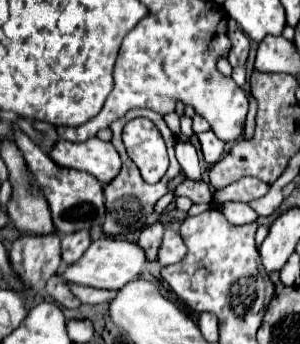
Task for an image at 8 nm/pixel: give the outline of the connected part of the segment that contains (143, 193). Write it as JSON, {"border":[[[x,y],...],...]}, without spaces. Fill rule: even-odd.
{"border":[[[135,108],[135,110],[129,110],[123,118],[119,118],[119,120],[115,120],[111,126],[111,132],[113,132],[113,138],[111,138],[111,144],[115,146],[115,150],[119,152],[119,156],[121,156],[121,160],[123,160],[123,168],[121,168],[121,172],[119,172],[119,176],[113,180],[113,182],[109,182],[107,186],[105,186],[105,202],[107,202],[107,218],[105,218],[105,224],[103,224],[103,232],[105,234],[111,234],[111,236],[115,236],[115,238],[123,238],[123,240],[137,240],[139,238],[139,232],[141,232],[141,224],[147,224],[149,220],[151,220],[151,216],[153,216],[153,204],[161,198],[161,196],[165,196],[167,192],[169,192],[169,182],[173,180],[173,178],[177,178],[179,174],[181,174],[181,166],[179,166],[179,162],[175,160],[175,154],[173,154],[173,144],[175,144],[175,136],[171,134],[171,130],[165,126],[165,122],[163,122],[163,116],[159,116],[159,114],[155,114],[155,112],[151,112],[151,110],[139,110],[139,108]],[[139,116],[145,116],[145,118],[149,118],[157,128],[159,128],[159,132],[161,132],[161,136],[163,136],[163,140],[167,142],[167,150],[169,150],[169,172],[157,182],[157,184],[147,184],[147,182],[143,182],[143,178],[141,178],[141,174],[139,174],[139,170],[137,170],[137,166],[135,166],[135,162],[127,156],[127,152],[125,152],[125,148],[123,148],[123,142],[121,142],[121,130],[123,130],[123,126],[129,122],[129,120],[133,120],[133,118],[139,118]]]}

